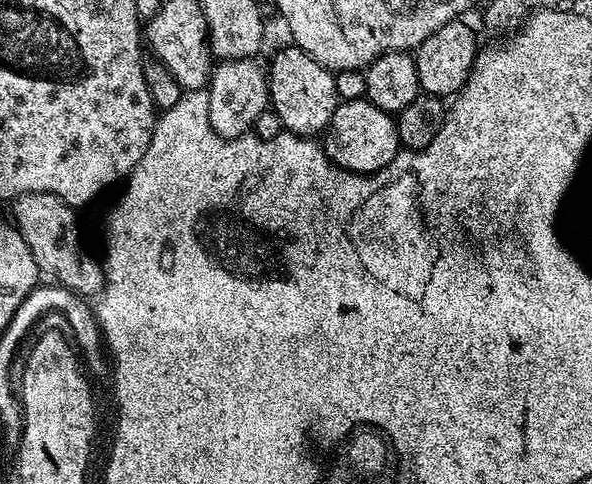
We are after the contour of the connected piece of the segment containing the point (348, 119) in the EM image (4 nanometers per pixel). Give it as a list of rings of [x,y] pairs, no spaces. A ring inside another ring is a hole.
[[[366,98],[352,102],[340,101],[333,112],[325,137],[327,157],[341,169],[352,170],[355,174],[376,174],[381,168],[388,166],[401,149],[396,119]]]

